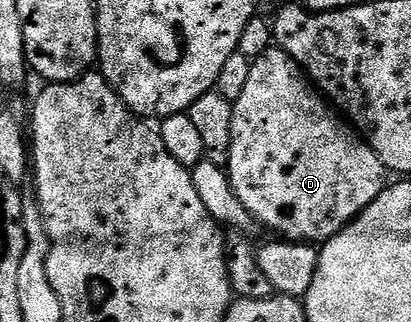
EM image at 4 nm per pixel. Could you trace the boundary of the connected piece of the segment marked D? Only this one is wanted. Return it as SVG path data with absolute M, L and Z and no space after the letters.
M279 48L252 59L242 96L232 104L228 179L253 219L296 244L323 244L351 224L386 185L382 160L317 91L300 63Z

